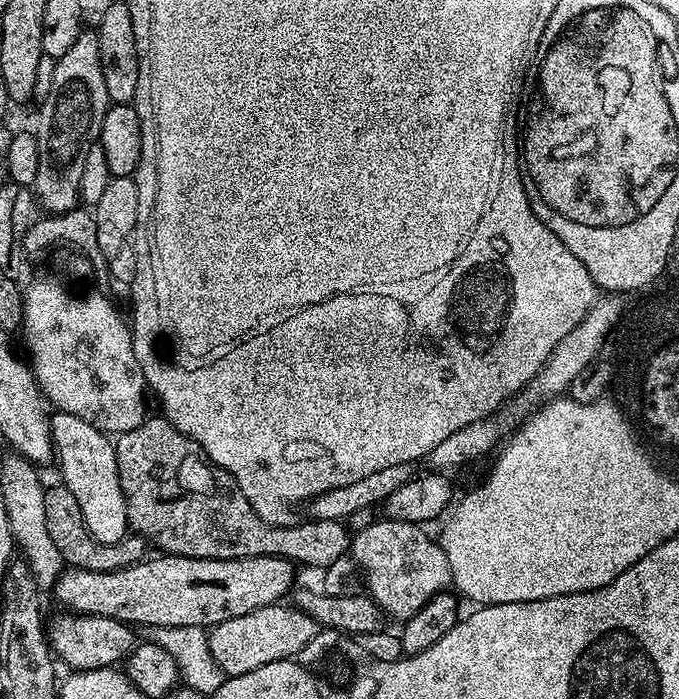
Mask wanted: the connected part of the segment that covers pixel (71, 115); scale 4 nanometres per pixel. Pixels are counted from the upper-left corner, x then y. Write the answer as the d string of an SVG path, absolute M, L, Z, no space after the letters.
M81 31L78 42L62 54L62 58L55 61L53 66L52 89L46 94L39 105L43 119L40 121L40 130L35 134L38 142L38 174L31 187L34 189L34 200L45 209L45 213L62 213L77 207L80 200L80 183L82 182L82 166L86 166L86 154L90 154L90 146L97 143L102 130L102 118L106 118L106 110L110 106L106 78L102 78L100 65L100 51L96 32Z

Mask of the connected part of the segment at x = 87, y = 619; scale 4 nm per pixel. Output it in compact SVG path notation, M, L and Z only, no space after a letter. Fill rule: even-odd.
M62 614L46 624L48 647L57 657L69 664L69 669L77 672L98 670L119 665L138 643L133 629L127 623L112 617Z

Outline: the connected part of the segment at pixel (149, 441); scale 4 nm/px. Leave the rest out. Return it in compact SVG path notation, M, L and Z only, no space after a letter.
M146 418L142 423L129 432L121 432L115 437L116 457L118 458L118 474L122 482L122 494L126 498L126 514L128 515L129 529L135 535L143 536L149 545L157 544L161 553L170 555L189 556L194 559L242 559L247 556L283 556L292 561L296 566L305 564L308 568L317 568L323 570L330 566L330 562L338 562L338 558L349 555L350 552L350 533L347 523L338 520L312 520L308 524L292 524L289 528L285 526L270 526L259 514L254 510L254 506L250 506L250 502L246 498L246 494L242 494L242 490L238 486L238 482L229 472L222 470L217 464L213 464L210 457L202 450L202 446L198 446L198 442L194 442L186 434L179 432L169 420L163 418Z

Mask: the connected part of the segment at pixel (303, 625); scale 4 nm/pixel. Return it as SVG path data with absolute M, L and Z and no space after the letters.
M277 602L262 606L252 613L232 617L210 628L210 654L214 654L214 662L218 662L225 677L250 674L250 670L258 670L258 666L266 666L266 662L299 657L302 646L320 632L321 627L313 616L295 606L287 608L285 604Z

